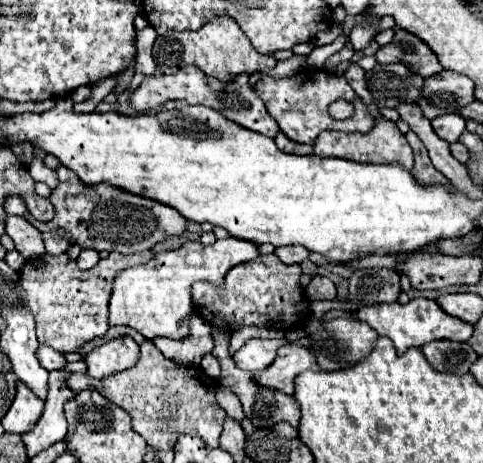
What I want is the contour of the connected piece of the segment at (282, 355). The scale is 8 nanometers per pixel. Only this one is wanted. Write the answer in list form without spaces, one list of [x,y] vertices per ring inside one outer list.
[[[282,345],[274,363],[270,367],[266,367],[264,371],[256,373],[256,381],[264,387],[280,389],[280,391],[292,395],[294,379],[306,369],[312,369],[312,371],[320,369],[314,353],[302,345]]]

